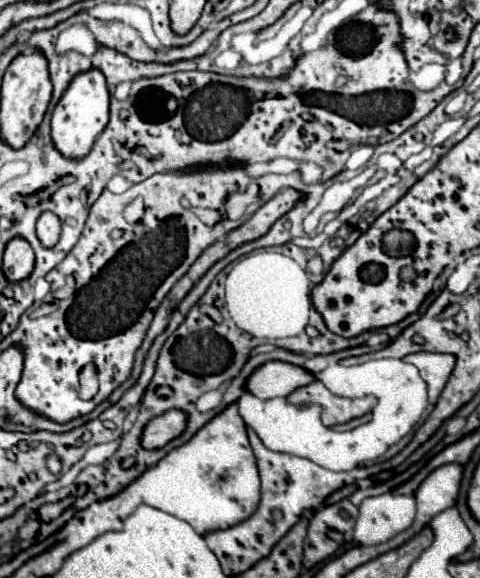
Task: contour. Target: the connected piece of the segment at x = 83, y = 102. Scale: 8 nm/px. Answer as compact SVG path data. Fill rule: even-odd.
M90 69L84 73L78 73L68 89L64 91L62 99L58 101L54 113L52 113L52 141L56 149L68 157L68 159L80 159L88 155L92 149L92 143L102 133L102 129L108 125L108 87L106 79L100 69Z

